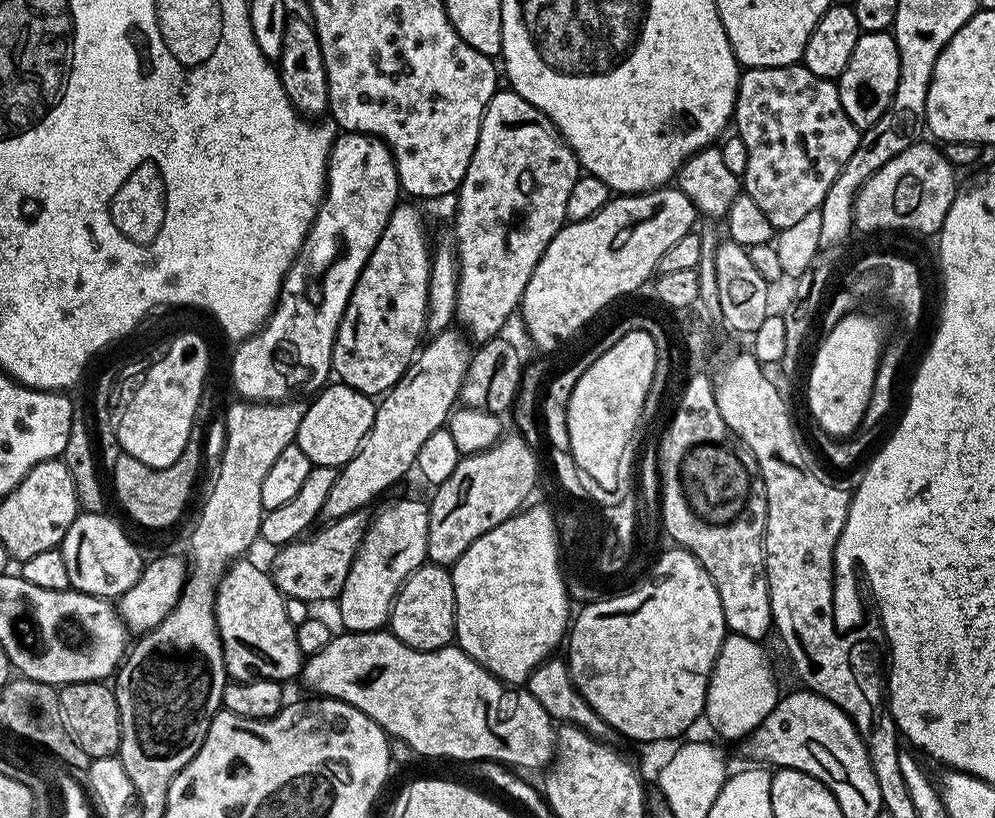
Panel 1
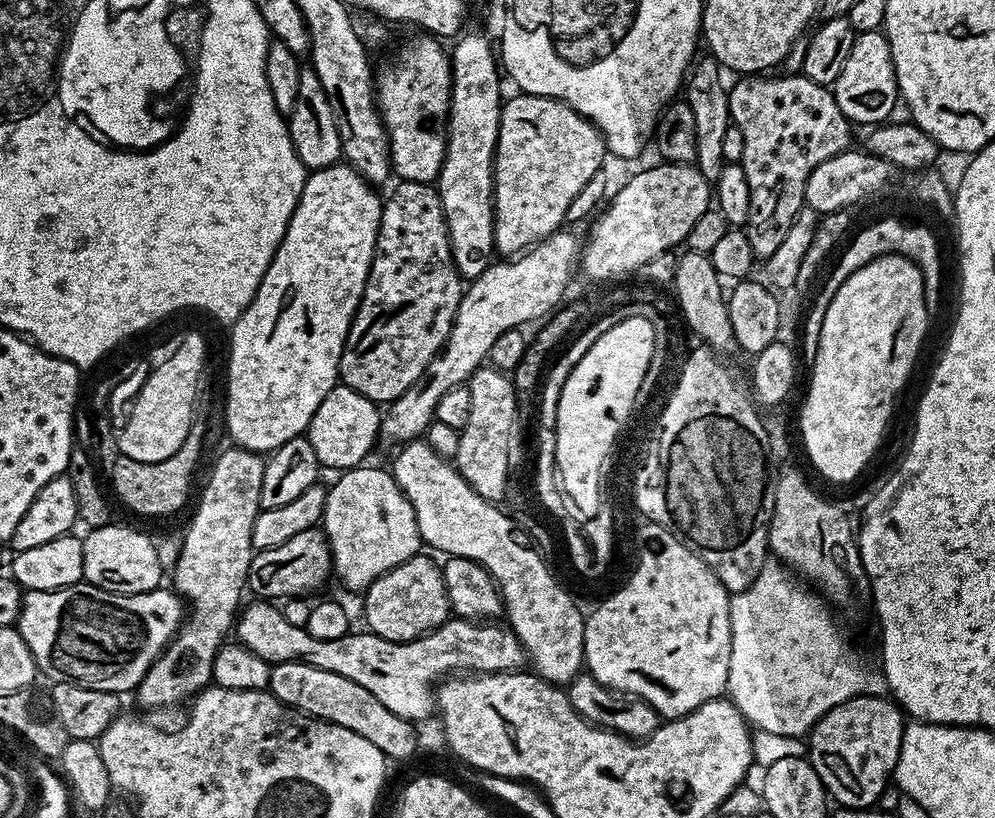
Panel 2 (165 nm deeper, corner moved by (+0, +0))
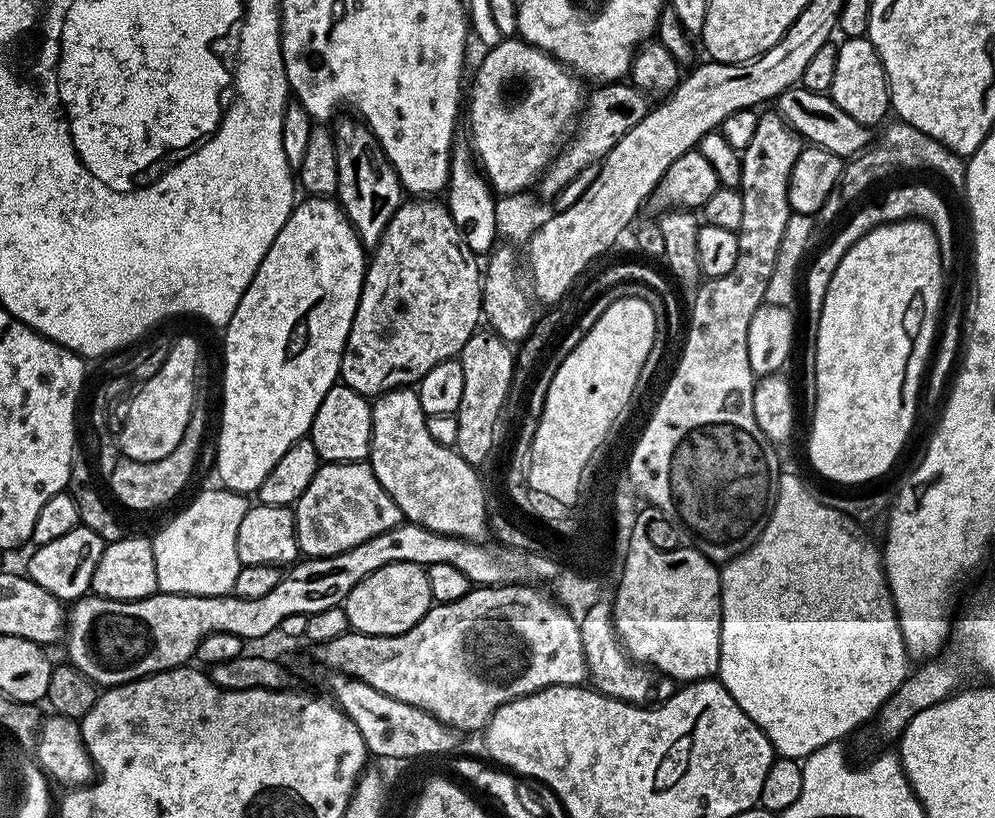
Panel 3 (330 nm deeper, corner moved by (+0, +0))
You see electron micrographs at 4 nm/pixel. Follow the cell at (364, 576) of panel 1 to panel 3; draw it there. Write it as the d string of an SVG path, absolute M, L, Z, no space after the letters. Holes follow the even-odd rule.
M321 463L310 486L294 505L296 541L305 557L342 554L402 523L400 507L378 482L367 463Z

